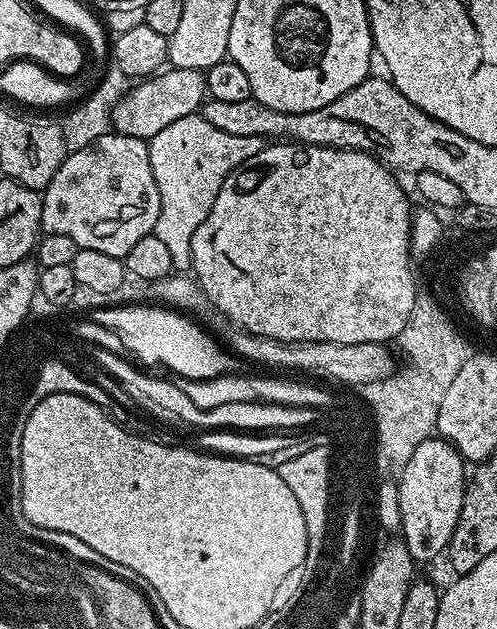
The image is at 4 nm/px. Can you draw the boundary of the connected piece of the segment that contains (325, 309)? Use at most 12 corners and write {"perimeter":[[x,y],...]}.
{"perimeter":[[264,145],[193,232],[278,342],[395,340],[413,205],[364,150]]}

